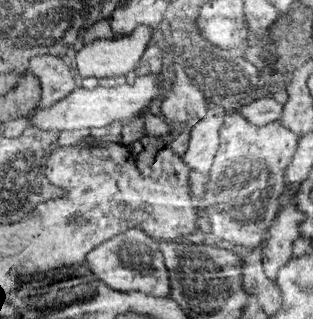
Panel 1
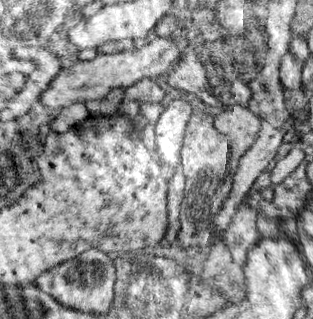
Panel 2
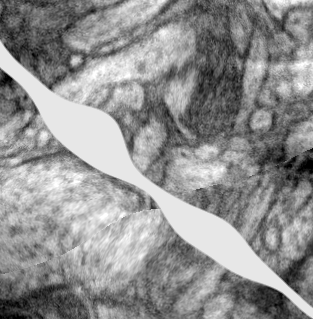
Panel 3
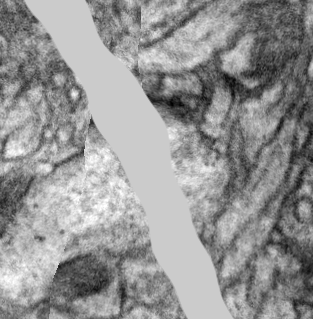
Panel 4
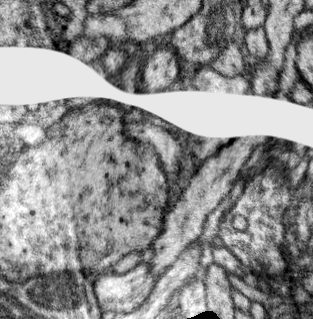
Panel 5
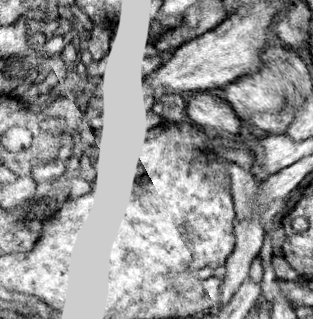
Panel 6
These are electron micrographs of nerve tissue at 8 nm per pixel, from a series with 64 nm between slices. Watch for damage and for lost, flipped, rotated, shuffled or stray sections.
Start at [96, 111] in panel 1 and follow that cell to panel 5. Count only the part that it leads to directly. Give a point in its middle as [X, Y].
[165, 7]

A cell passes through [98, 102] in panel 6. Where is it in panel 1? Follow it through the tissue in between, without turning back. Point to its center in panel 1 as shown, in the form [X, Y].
[111, 133]

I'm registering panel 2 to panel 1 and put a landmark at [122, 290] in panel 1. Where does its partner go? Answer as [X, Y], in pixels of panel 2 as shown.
[78, 309]

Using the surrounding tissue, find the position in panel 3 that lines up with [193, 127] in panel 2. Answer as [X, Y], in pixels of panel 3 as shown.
[168, 158]

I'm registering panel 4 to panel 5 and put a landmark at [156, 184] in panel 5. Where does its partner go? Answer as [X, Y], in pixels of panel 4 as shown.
[227, 167]

